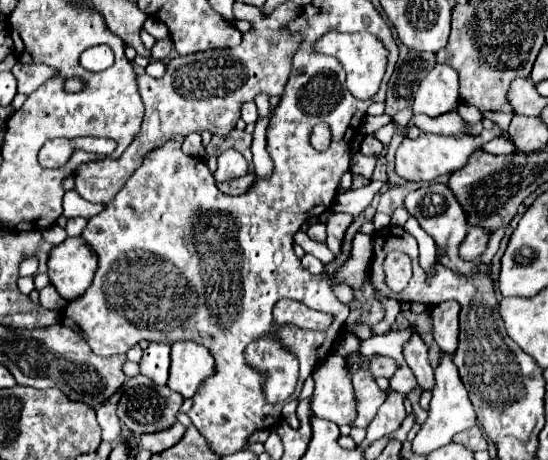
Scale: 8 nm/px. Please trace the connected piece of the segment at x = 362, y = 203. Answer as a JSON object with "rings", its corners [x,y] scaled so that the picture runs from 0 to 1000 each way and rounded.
{"rings":[[[675,393],[668,407],[650,411],[650,415],[628,415],[609,428],[606,454],[617,463],[639,463],[639,467],[657,467],[682,433],[690,411],[697,407],[693,393]]]}

